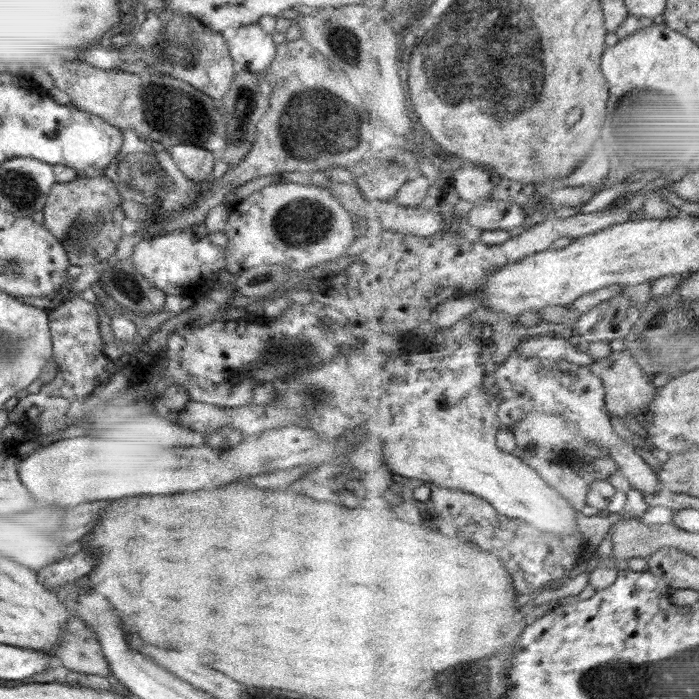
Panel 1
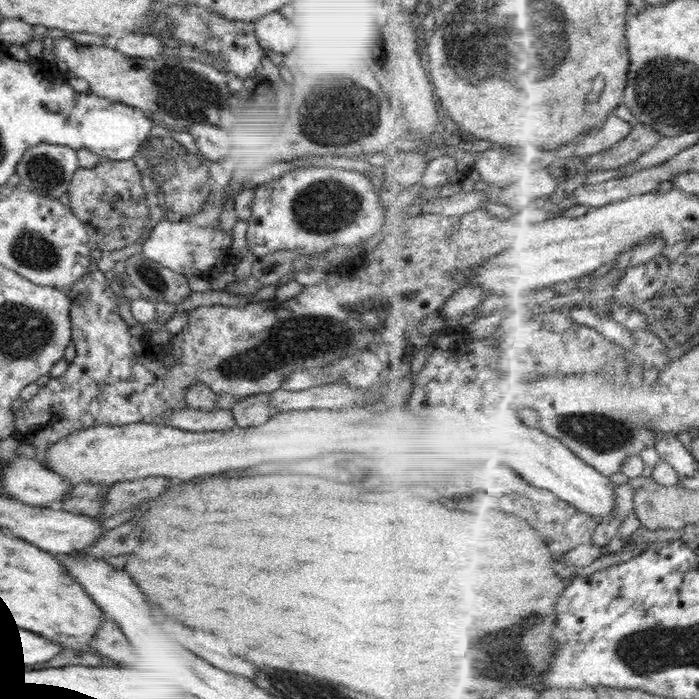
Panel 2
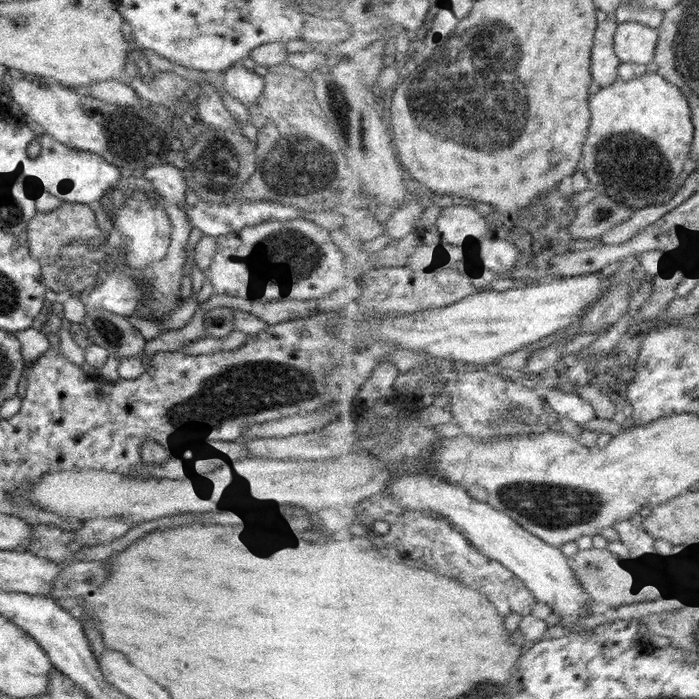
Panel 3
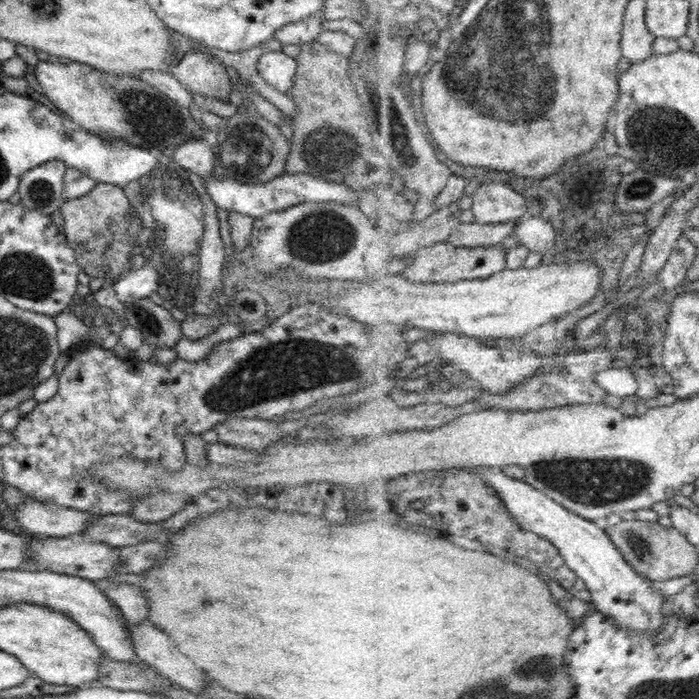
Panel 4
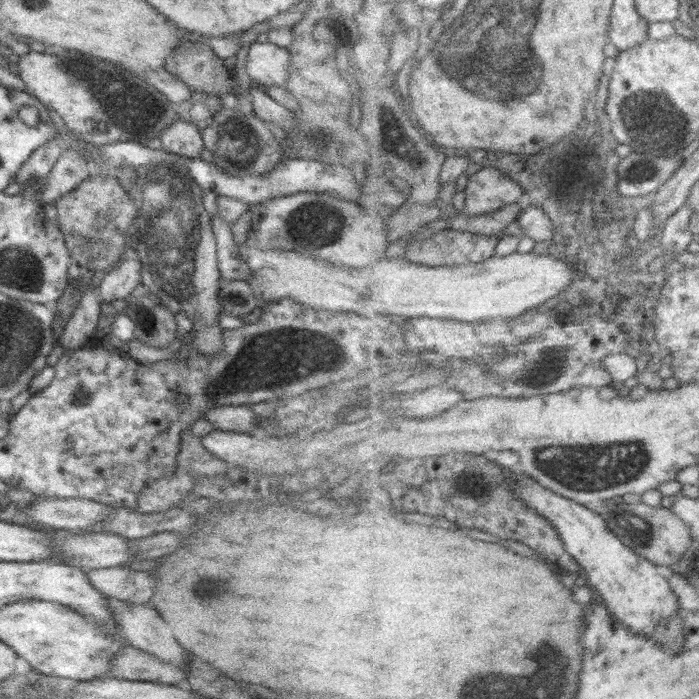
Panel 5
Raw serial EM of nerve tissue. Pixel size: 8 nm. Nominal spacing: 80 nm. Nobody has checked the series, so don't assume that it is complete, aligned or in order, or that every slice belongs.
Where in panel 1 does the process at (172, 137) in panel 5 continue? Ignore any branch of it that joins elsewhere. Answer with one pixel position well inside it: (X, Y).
(195, 163)

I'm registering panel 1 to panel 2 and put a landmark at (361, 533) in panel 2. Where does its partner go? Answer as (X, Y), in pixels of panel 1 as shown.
(338, 550)

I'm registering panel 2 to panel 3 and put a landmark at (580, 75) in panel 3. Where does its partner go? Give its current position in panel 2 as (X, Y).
(619, 2)

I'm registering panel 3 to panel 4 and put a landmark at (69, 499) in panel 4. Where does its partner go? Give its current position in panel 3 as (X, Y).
(32, 516)

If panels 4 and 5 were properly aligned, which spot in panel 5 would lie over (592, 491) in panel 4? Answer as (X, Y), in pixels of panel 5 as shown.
(586, 475)

